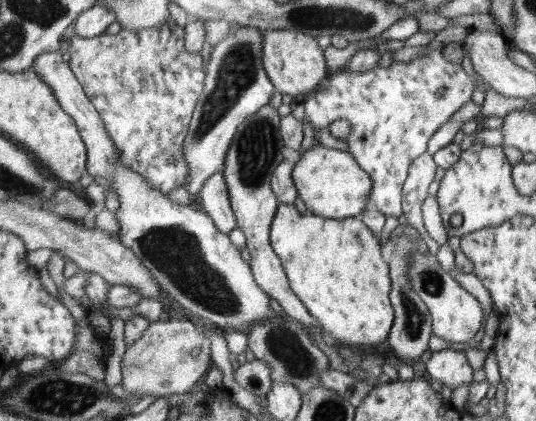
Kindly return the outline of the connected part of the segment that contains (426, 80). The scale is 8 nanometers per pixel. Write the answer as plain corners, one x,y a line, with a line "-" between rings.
441,47
432,49
430,54
414,58
414,60
410,60
410,62
396,62
393,60
392,64
390,64
388,68
380,68
380,66
377,65
368,71
362,71
362,73
350,73
350,71
346,68
330,72
327,80
323,82
321,86
319,86
314,92
310,92
305,95
305,101
303,102
303,105
305,106
305,119
310,122
309,126
311,126
312,129
327,128
328,124
332,124
338,119
346,119
350,124
352,124
352,132
350,132
350,136
348,136
346,141
348,142
349,152
351,155
356,159
360,168
363,168
369,173
369,177
371,178
372,188
368,202
373,208
382,212
382,214
398,217
403,214
401,207
401,192
404,181
407,179
410,165
413,163
414,159
422,156
426,152
426,148
428,148
428,141
432,138
432,136
434,136
434,133
438,131
438,128
442,127
442,124
446,124
446,122
452,118
453,114
456,114
456,112
458,112
464,104
472,100
472,92
476,90
476,87
480,88
482,92
485,92
485,90
487,90
490,86
485,79
482,78
482,76
478,76
478,74
474,74
474,76
470,78
470,74
462,68
462,64
448,62
448,60
444,58
444,48

